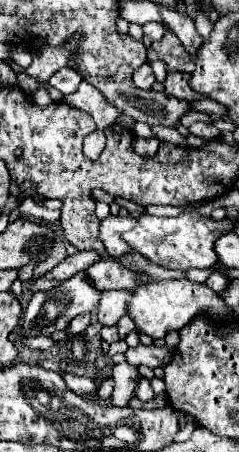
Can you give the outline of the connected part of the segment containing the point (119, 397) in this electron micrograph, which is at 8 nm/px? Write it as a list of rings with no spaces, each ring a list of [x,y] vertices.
[[[127,362],[117,364],[117,366],[113,366],[111,376],[115,380],[115,390],[113,390],[111,402],[113,402],[113,406],[123,408],[123,406],[127,406],[129,398],[135,394],[135,388],[137,388],[137,382],[139,382],[137,366],[131,366]]]

